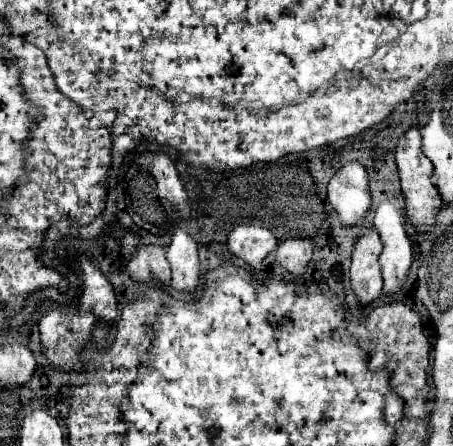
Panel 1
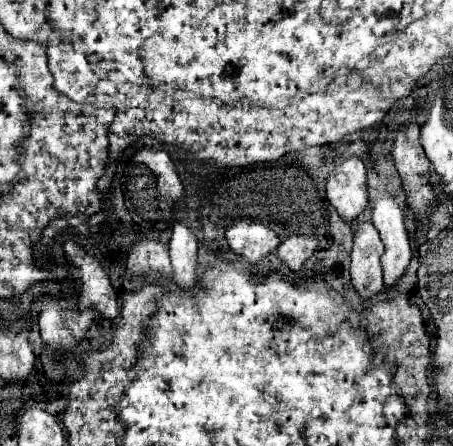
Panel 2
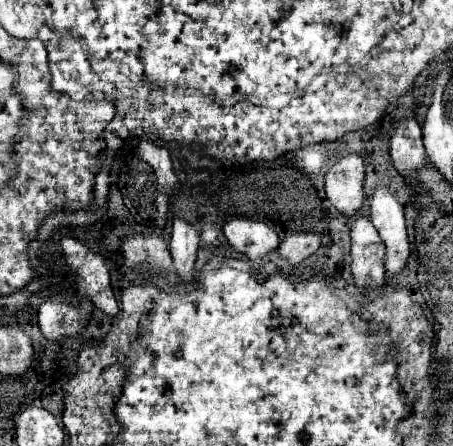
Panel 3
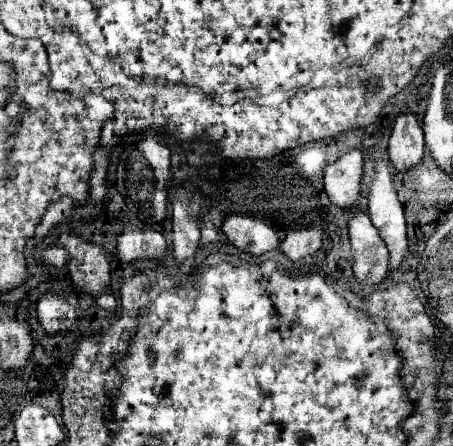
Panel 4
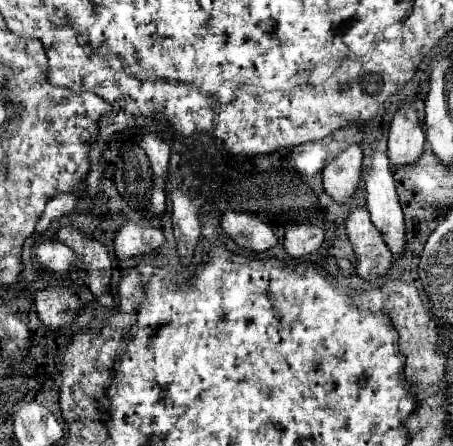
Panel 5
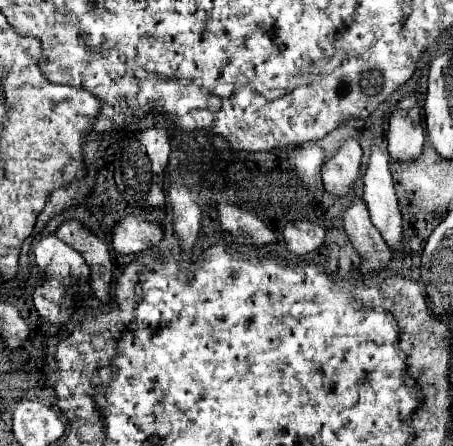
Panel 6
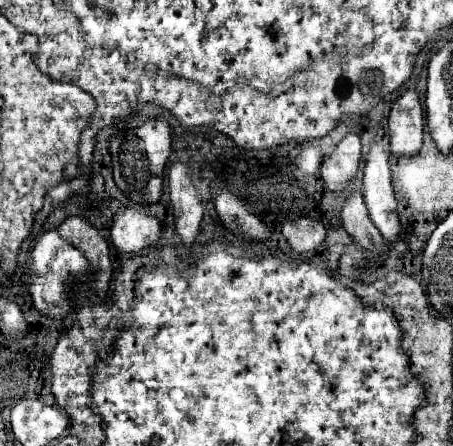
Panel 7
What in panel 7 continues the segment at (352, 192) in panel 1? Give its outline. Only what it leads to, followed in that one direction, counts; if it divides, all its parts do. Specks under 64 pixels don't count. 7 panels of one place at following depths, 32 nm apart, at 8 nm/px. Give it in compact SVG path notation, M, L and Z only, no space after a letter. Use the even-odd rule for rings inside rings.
M350 132L330 156L322 162L322 178L326 186L334 192L340 192L356 174L360 164L360 138Z

